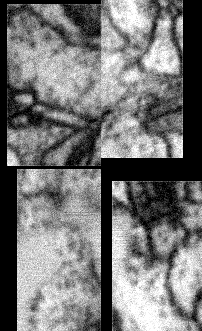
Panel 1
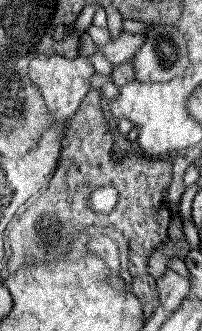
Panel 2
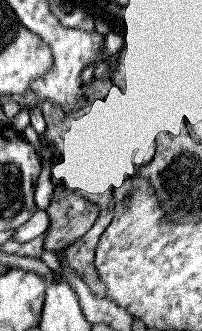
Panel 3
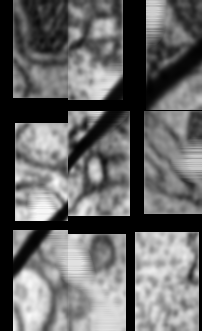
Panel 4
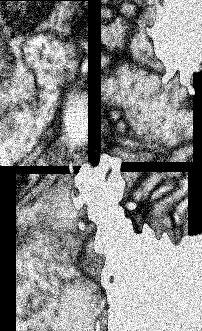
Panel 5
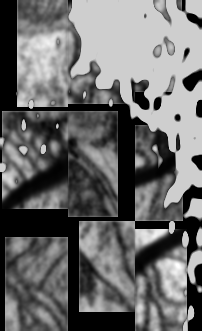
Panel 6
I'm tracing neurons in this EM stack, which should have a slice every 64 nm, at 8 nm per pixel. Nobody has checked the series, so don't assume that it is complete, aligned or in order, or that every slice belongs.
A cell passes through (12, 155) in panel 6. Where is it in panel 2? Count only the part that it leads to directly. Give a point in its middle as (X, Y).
(120, 76)

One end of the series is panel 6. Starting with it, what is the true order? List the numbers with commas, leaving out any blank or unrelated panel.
6, 3, 2, 5, 4, 1

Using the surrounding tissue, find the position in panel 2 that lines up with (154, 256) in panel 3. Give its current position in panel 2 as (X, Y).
(83, 307)

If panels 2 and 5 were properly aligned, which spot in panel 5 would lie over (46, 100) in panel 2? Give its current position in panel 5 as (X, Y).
(38, 81)

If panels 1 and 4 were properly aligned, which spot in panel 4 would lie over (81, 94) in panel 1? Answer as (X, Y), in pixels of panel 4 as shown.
(59, 138)

